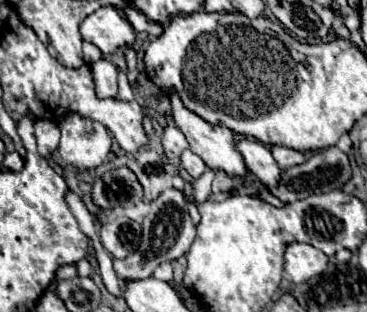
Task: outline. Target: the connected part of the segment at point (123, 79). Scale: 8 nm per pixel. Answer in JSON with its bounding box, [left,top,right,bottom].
[115,73,133,101]

